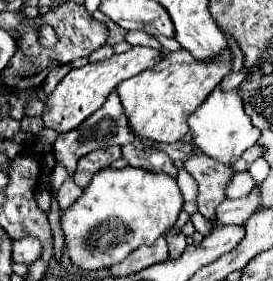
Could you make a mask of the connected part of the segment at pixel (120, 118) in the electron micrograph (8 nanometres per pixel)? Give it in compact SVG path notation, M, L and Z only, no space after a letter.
M112 92L108 96L108 100L104 102L104 106L100 110L96 110L84 124L80 124L80 128L72 130L72 132L66 132L64 136L58 134L56 142L54 142L54 156L56 156L56 162L58 164L64 164L68 168L68 174L72 176L74 170L76 170L76 162L92 152L92 150L98 150L98 148L108 148L108 146L124 146L128 142L134 142L136 136L130 128L130 122L124 114L124 106L120 102L120 96L116 92Z

